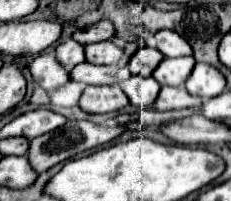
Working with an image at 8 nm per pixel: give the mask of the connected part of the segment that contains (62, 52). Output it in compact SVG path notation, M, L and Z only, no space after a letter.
M68 38L66 42L58 44L58 48L56 48L56 58L58 58L58 62L62 62L62 66L64 66L66 70L70 70L70 68L74 68L76 64L82 64L82 62L84 62L84 46L78 44L76 40Z

